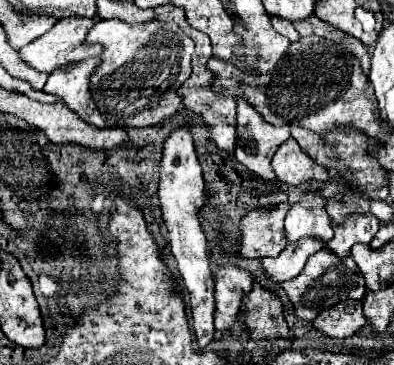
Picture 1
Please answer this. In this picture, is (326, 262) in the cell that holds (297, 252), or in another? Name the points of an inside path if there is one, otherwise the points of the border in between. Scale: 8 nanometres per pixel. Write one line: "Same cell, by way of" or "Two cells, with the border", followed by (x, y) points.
Two cells, with the border (278, 284), (299, 275), (302, 269), (304, 269), (308, 257), (325, 248)

